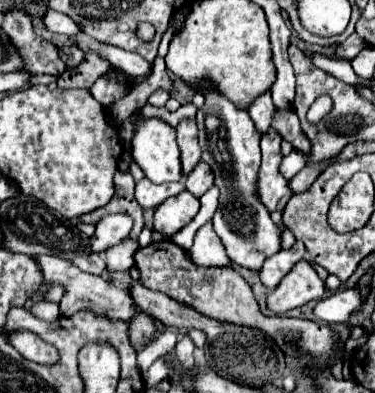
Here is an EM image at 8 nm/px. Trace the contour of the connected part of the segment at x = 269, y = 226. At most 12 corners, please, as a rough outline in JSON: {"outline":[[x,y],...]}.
{"outline":[[209,93],[197,111],[215,175],[215,233],[247,269],[281,249],[257,193],[259,139],[247,111]]}

